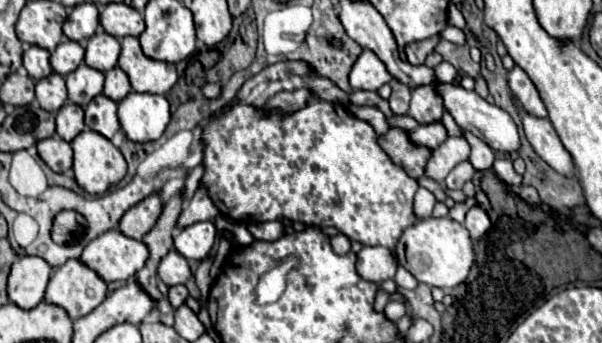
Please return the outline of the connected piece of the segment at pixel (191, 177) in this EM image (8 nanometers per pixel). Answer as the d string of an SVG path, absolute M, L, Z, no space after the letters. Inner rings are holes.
M204 164L196 166L194 170L190 170L190 174L188 174L186 182L184 182L184 198L190 198L190 196L196 192L202 176L204 176Z

